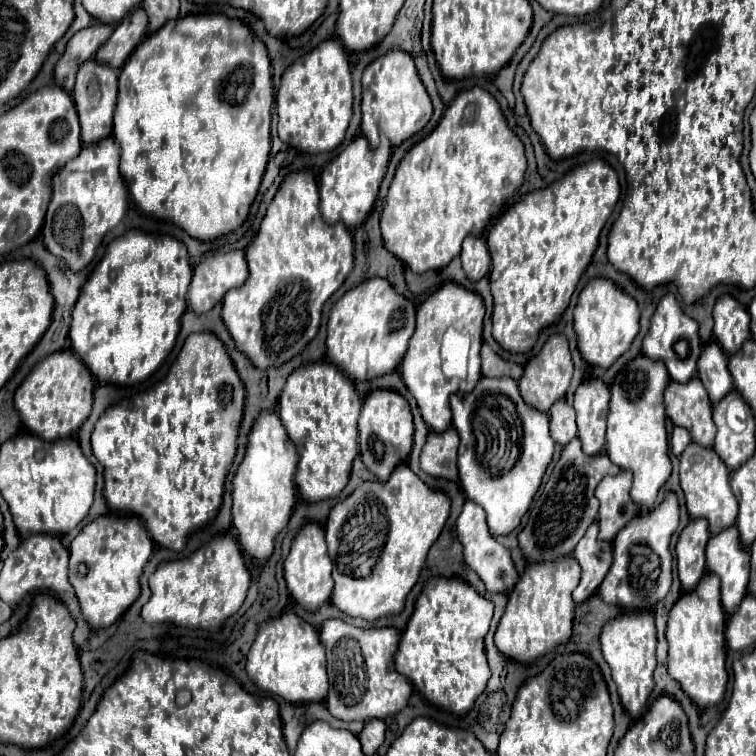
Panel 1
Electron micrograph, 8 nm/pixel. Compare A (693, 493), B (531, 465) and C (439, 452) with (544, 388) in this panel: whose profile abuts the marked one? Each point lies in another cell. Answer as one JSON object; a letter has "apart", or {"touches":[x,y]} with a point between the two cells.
{"A":"apart","B":{"touches":[526,402]},"C":"apart"}

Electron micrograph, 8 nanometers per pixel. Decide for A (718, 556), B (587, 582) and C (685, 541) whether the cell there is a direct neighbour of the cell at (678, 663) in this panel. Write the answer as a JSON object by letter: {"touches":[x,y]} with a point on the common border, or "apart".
{"A":{"touches":[720,591]},"B":"apart","C":{"touches":[697,584]}}

